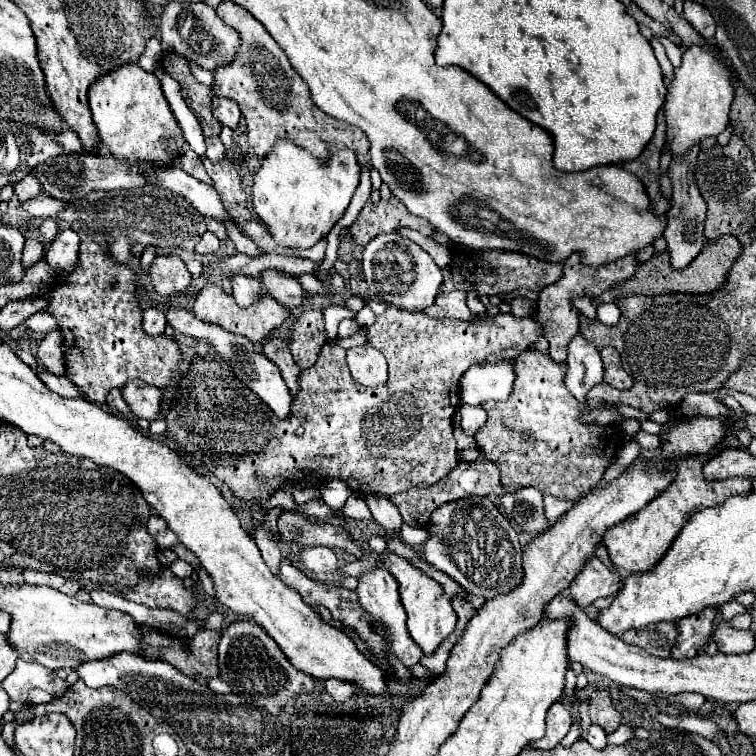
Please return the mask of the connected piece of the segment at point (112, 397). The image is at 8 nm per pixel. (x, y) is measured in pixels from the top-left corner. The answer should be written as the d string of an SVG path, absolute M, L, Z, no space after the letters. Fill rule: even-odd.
M116 388L108 392L108 396L106 396L106 404L108 404L110 408L114 408L116 412L120 412L122 416L132 416L128 404L124 402L124 398L122 398L122 394L120 394L120 390L116 390Z

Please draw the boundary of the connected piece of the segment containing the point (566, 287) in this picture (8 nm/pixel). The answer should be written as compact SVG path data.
M572 254L566 262L564 262L564 276L558 280L558 284L552 284L548 288L544 288L540 292L538 298L538 312L536 312L536 320L540 322L542 330L544 330L544 338L550 342L550 356L554 362L564 362L566 360L566 348L568 342L572 340L572 336L578 332L578 324L580 324L580 310L572 304L572 298L598 298L604 290L612 288L614 284L628 280L634 274L636 268L636 260L634 256L626 256L620 258L616 262L598 266L598 268L586 268L580 264L580 256Z

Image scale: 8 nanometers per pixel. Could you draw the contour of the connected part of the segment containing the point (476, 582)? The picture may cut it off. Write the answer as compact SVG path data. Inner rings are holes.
M462 498L458 502L448 502L434 510L430 518L430 530L432 538L424 544L424 560L430 562L434 568L446 572L450 578L454 578L468 594L476 594L482 598L492 598L500 592L510 592L516 588L522 580L522 544L516 530L508 524L508 520L498 512L494 502L490 498Z

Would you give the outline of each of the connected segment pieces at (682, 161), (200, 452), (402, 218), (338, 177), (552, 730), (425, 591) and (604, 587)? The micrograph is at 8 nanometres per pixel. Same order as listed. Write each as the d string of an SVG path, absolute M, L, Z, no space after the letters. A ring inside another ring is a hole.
M700 144L692 146L686 156L674 156L670 164L670 178L672 178L672 208L666 214L668 218L668 228L664 232L664 240L668 244L668 254L670 254L670 266L674 270L686 268L704 248L704 218L706 218L706 202L702 200L696 184L694 184L694 164L696 156L700 152Z
M390 306L368 330L368 342L382 350L388 360L388 380L374 388L354 382L346 364L346 350L338 344L326 344L318 362L300 374L300 397L299 393L294 397L290 416L284 420L276 418L268 406L256 404L254 392L230 372L226 362L196 358L184 372L178 370L170 386L162 390L160 418L168 426L164 438L182 454L190 468L200 472L204 466L204 472L220 478L236 498L250 506L262 506L280 486L298 482L316 486L328 480L342 480L356 496L394 496L410 486L434 484L458 464L452 414L460 404L458 380L462 374L472 364L514 360L520 352L532 348L540 334L534 318L498 314L496 318L480 318L470 324L462 320L434 320L424 312L406 312Z
M394 196L388 200L380 200L378 204L372 204L368 200L348 230L354 242L366 246L374 236L400 228L414 228L424 236L432 236L436 232L426 220L410 214L406 206Z
M280 140L254 176L254 210L280 246L310 248L322 240L346 212L360 184L360 168L356 154L350 150L334 152L328 160L320 160L294 142Z
M554 702L552 708L548 710L548 718L546 718L546 734L540 740L534 740L530 744L530 748L540 748L540 750L552 750L556 744L560 744L560 740L568 734L572 726L572 716L566 710L566 706L562 702Z
M386 550L382 556L384 556L384 568L400 584L400 596L402 596L402 604L404 604L406 616L408 616L406 628L408 628L410 638L418 644L418 648L424 654L434 654L434 650L442 644L442 640L446 640L446 636L450 636L456 628L456 612L450 604L450 598L444 594L442 586L438 582L428 578L422 570L410 566L404 558L392 554L390 550Z
M592 556L590 562L570 584L570 596L580 608L588 608L596 598L616 596L622 588L622 576L616 568L608 568L600 558Z

